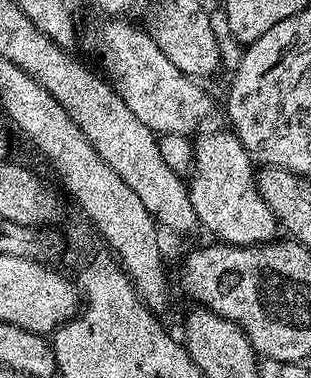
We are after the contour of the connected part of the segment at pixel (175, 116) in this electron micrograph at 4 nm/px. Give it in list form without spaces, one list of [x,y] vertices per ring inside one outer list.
[[[109,20],[102,28],[101,39],[97,42],[108,81],[123,103],[157,136],[167,133],[196,135],[213,110],[208,92],[197,83],[200,81],[191,80],[190,75],[179,72],[179,68],[175,68],[175,64],[163,56],[148,32],[144,29],[136,30],[125,21],[129,20]]]

